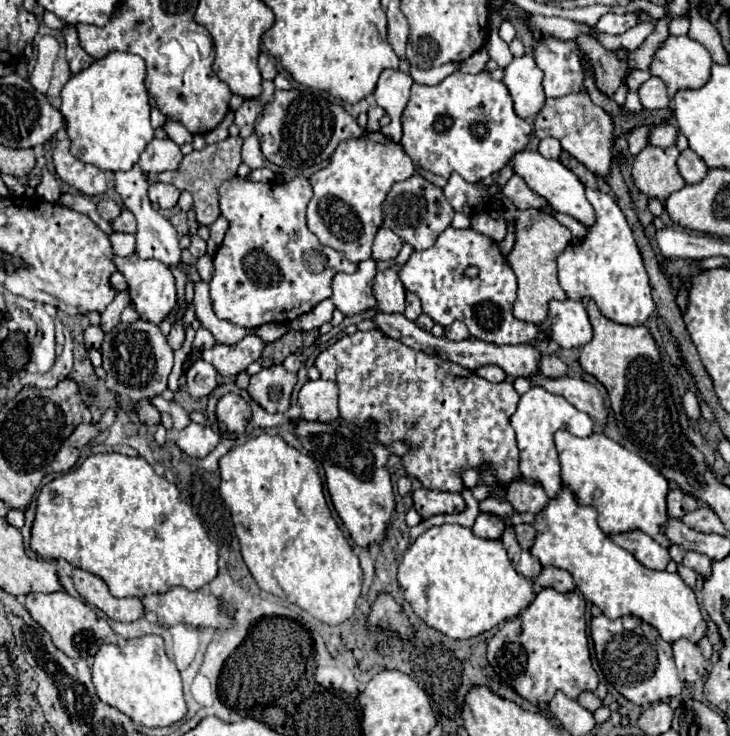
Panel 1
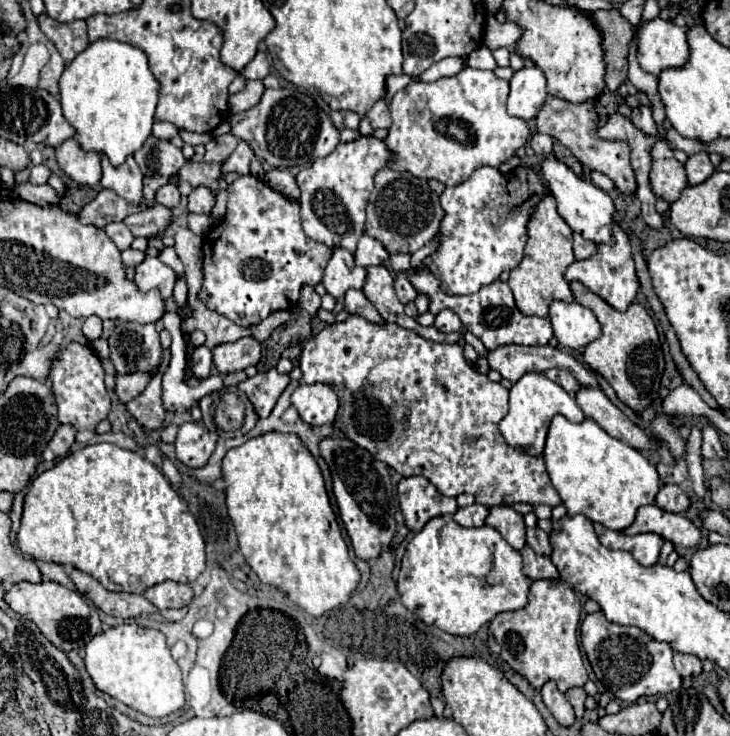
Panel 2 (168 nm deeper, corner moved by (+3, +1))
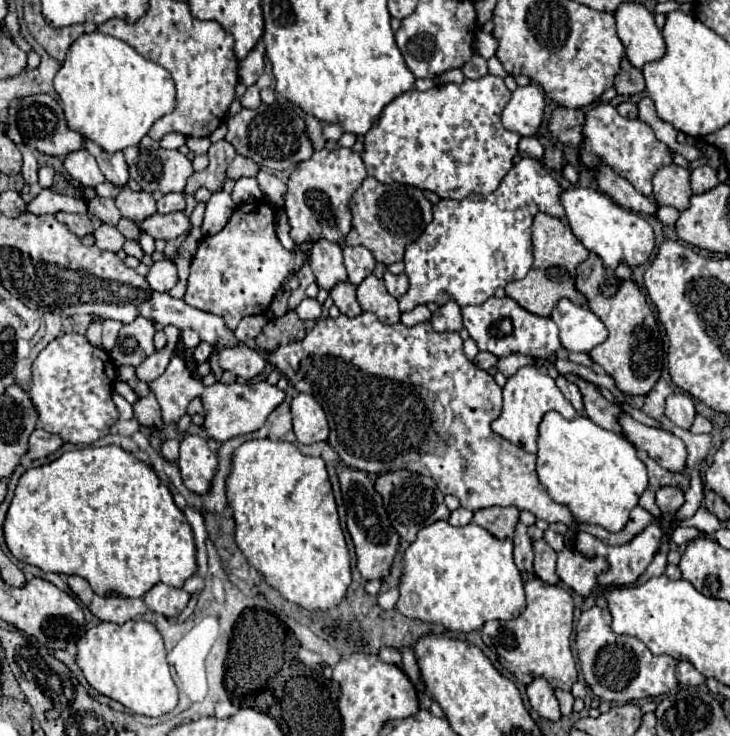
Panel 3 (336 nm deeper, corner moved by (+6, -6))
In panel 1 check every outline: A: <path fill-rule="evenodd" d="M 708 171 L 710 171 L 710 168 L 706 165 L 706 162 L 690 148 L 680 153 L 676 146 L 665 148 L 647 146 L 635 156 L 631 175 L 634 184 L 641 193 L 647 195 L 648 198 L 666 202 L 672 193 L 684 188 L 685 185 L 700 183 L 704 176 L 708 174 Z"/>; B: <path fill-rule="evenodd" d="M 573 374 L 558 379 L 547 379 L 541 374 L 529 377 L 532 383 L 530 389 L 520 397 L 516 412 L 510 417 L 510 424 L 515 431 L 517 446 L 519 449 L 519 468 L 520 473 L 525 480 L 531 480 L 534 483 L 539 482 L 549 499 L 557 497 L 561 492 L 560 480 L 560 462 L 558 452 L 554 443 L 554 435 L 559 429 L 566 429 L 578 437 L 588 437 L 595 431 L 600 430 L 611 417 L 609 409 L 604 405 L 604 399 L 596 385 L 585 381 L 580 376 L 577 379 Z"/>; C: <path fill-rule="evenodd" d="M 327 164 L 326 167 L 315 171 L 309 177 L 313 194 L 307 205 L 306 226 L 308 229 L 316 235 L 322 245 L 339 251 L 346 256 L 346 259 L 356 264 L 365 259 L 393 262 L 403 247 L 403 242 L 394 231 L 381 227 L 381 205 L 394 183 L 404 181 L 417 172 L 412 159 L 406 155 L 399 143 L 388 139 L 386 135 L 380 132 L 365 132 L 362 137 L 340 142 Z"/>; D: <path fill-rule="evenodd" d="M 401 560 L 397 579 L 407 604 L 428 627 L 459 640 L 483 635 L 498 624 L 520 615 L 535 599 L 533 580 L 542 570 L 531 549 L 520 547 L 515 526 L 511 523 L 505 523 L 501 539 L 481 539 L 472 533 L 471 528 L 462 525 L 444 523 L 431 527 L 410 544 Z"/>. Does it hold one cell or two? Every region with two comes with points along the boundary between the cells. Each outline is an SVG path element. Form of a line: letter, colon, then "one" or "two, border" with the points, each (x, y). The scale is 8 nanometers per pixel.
A: two, border (680, 153), (676, 160), (676, 166), (687, 183)
B: two, border (532, 384), (539, 384), (550, 392), (561, 394), (589, 416), (596, 430)
C: two, border (380, 226), (373, 236), (371, 258)
D: two, border (501, 539), (507, 557), (515, 569), (532, 580)

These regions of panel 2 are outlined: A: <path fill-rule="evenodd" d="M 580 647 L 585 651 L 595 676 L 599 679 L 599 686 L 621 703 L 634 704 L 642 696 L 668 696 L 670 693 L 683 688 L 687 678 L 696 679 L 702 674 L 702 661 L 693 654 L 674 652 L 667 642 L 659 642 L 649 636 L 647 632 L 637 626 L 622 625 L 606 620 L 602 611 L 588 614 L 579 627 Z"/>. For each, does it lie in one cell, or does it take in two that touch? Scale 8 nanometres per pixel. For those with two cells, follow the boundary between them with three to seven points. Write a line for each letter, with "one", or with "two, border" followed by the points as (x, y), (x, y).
A: two, border (674, 652), (671, 659), (674, 670), (684, 680)

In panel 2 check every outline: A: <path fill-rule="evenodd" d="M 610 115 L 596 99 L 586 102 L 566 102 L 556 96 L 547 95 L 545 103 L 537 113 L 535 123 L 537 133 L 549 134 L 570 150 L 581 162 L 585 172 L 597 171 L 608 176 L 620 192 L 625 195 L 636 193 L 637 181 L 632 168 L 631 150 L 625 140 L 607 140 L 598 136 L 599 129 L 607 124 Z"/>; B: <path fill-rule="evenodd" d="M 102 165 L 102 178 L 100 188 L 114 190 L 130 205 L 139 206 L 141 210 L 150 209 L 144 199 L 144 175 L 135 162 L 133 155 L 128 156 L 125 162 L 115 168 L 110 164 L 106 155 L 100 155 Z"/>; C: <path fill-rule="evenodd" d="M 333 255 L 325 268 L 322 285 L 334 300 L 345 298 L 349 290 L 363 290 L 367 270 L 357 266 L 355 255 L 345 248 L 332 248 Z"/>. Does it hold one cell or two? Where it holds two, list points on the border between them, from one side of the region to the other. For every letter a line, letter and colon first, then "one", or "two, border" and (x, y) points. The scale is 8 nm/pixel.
A: one
B: one
C: one

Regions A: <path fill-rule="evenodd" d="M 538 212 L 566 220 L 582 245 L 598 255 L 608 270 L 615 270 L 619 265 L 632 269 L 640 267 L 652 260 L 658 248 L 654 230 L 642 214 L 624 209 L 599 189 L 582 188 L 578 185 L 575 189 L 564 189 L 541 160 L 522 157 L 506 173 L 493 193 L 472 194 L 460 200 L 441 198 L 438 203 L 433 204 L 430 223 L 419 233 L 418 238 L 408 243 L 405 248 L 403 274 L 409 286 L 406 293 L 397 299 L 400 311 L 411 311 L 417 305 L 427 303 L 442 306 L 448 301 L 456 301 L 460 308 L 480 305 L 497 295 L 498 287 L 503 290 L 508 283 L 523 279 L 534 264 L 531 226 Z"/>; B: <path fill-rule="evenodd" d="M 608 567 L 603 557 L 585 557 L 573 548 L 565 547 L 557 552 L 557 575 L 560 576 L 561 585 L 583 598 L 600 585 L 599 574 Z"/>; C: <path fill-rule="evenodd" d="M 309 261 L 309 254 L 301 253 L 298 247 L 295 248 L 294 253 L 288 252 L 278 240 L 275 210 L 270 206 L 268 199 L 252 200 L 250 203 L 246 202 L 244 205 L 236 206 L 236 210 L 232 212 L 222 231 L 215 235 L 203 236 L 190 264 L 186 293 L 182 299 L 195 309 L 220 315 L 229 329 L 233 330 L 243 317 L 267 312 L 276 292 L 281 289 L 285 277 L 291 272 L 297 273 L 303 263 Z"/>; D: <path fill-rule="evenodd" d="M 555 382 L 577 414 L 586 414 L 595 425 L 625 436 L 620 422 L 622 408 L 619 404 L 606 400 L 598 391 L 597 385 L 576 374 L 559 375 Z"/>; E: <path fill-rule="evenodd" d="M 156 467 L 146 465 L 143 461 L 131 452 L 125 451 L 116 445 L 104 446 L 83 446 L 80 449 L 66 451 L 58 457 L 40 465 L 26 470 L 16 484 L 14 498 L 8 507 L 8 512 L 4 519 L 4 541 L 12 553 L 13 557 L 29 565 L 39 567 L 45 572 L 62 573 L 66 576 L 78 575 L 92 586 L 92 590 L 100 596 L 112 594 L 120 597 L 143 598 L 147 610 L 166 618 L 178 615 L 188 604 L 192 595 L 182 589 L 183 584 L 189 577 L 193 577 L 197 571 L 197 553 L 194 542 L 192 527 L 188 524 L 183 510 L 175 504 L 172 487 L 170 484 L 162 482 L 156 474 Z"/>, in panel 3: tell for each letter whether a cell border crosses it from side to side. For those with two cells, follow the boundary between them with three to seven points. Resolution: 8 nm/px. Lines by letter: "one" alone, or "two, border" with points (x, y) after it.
A: two, border (565, 189), (559, 199), (566, 219)
B: one
C: one
D: two, border (566, 377), (580, 390), (585, 413)
E: two, border (181, 588), (164, 582), (156, 582), (143, 597)

